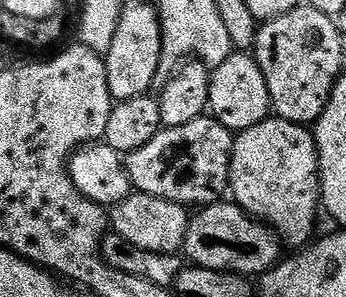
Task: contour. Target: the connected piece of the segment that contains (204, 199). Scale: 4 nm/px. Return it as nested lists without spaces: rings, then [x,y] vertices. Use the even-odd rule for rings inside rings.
[[[202,115],[183,126],[162,128],[143,147],[125,157],[129,182],[136,192],[164,197],[176,205],[204,207],[220,202],[229,189],[229,164],[233,158],[234,134],[212,116]],[[161,177],[161,181],[157,181]]]

